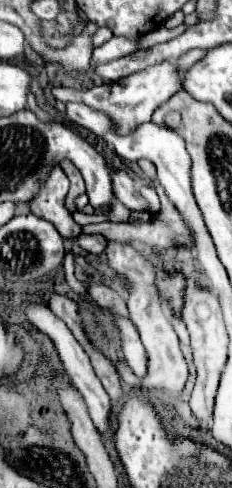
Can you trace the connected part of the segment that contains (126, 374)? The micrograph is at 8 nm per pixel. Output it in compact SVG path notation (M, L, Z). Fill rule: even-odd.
M124 360L118 362L118 374L120 374L120 378L122 378L124 384L128 384L128 386L140 386L140 378L136 378L136 376L132 374L132 370L126 366Z

